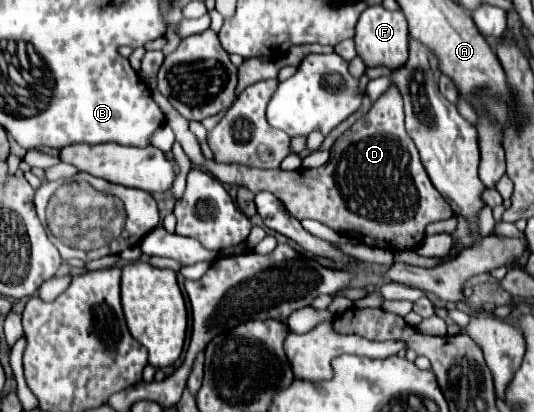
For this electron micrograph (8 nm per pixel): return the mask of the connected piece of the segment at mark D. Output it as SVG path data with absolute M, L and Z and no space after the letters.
M394 83L362 119L358 119L346 133L338 137L326 165L318 169L296 171L256 169L236 163L226 165L206 161L200 153L196 137L188 129L188 121L168 103L164 95L154 91L154 97L166 115L166 125L170 125L176 141L182 145L184 153L196 167L202 165L218 181L244 185L252 193L270 191L298 221L316 219L336 233L348 239L356 239L358 243L400 251L416 249L424 239L424 227L428 223L450 219L454 215L446 199L430 183L418 149L404 129L404 103Z

